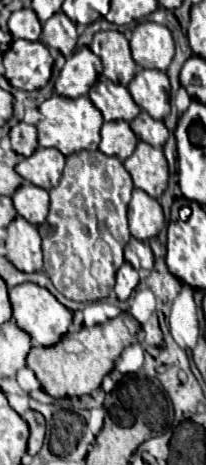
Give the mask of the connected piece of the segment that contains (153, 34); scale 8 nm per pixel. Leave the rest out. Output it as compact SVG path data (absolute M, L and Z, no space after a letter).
M141 22L131 36L133 60L141 68L155 68L165 72L173 60L175 44L167 26L155 22Z

